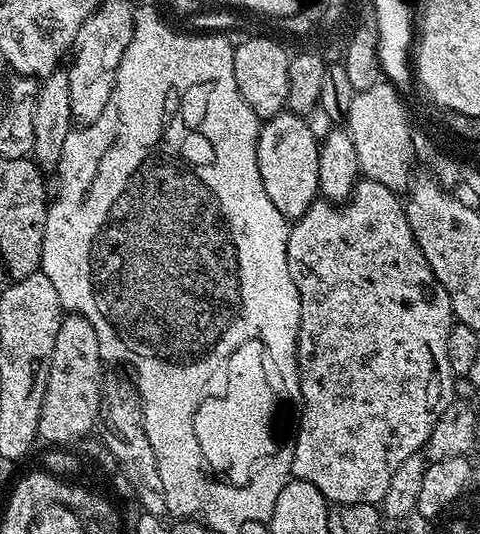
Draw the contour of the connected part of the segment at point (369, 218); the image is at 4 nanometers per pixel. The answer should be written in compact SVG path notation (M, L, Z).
M361 177L357 181L356 186L352 189L352 195L348 197L348 201L339 204L333 204L327 200L317 200L310 204L310 208L306 208L303 216L295 219L291 223L288 231L288 243L286 244L286 264L290 264L290 280L294 280L294 288L298 288L298 296L300 297L300 331L298 332L298 340L296 341L296 370L300 374L300 396L298 399L298 410L300 406L300 423L294 426L294 441L292 443L292 478L298 482L309 482L314 484L314 488L318 488L318 492L322 492L322 496L328 499L329 503L336 506L349 506L350 504L380 504L383 503L386 496L386 488L390 484L390 480L394 476L394 471L402 465L402 460L406 460L410 456L421 453L428 445L428 437L434 428L434 424L438 424L438 416L442 416L442 412L446 412L448 405L454 400L452 394L456 390L454 375L450 368L450 360L446 356L446 336L450 336L454 325L454 315L452 305L450 304L450 296L446 296L446 288L442 288L442 284L438 284L438 280L434 276L434 272L430 272L430 264L426 264L426 256L422 256L422 248L418 248L418 240L414 240L414 232L410 232L410 224L406 220L406 212L404 211L404 202L399 198L397 191L386 188L386 184L378 184L370 178Z

